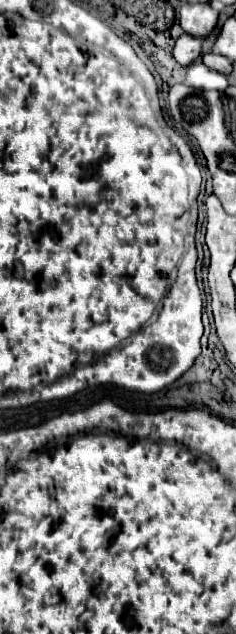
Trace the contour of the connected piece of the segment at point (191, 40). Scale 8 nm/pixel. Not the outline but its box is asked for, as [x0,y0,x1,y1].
[173,33,201,65]

